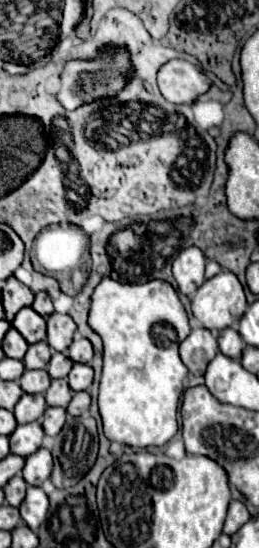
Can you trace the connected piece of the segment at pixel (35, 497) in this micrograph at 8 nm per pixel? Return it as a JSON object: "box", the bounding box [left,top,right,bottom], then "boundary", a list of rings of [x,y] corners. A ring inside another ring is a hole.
{"box":[19,487,49,531],"boundary":[[[29,487],[27,489],[27,497],[19,507],[23,521],[37,531],[39,525],[47,519],[47,511],[49,511],[49,497],[45,495],[45,491],[41,487]]]}

